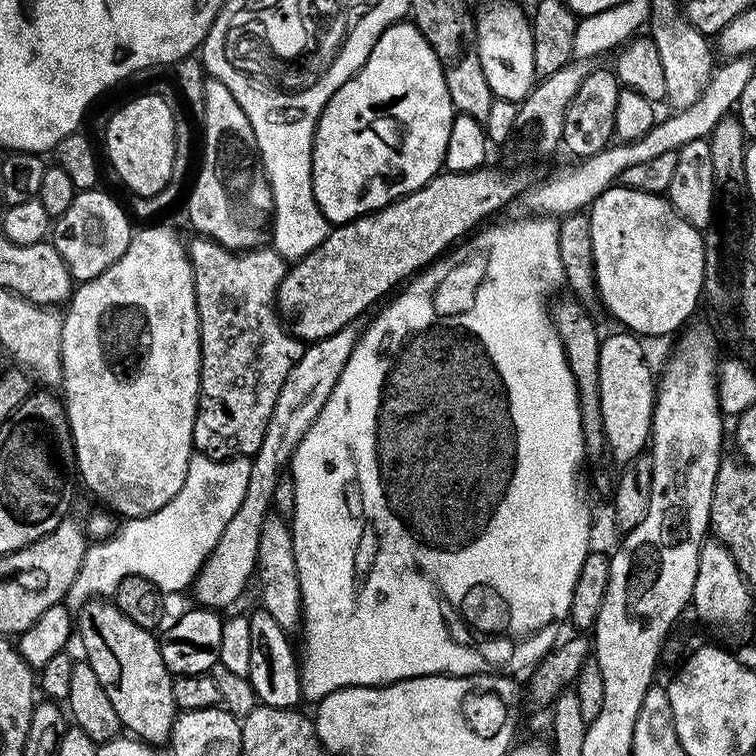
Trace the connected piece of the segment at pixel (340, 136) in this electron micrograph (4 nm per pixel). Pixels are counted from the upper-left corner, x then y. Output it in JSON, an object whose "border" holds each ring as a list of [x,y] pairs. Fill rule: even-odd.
{"border":[[[411,22],[391,24],[378,38],[378,42],[374,42],[374,50],[370,50],[364,65],[326,102],[316,123],[316,133],[312,139],[313,196],[322,214],[328,219],[329,225],[349,224],[359,216],[366,216],[369,212],[376,212],[379,208],[384,208],[387,204],[400,200],[406,194],[426,186],[426,182],[434,179],[444,168],[446,142],[450,142],[450,126],[453,115],[450,90],[446,90],[446,78],[442,78],[442,66],[434,54],[434,50],[430,50],[430,42],[426,42],[426,38],[422,38],[420,31]]]}

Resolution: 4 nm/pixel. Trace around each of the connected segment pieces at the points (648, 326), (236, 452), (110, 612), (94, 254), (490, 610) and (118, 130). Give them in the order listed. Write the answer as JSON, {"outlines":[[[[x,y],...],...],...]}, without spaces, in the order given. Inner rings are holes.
{"outlines":[[[[611,186],[605,189],[599,197],[590,205],[587,213],[588,225],[590,226],[590,242],[592,243],[592,264],[596,267],[596,294],[599,303],[604,303],[604,308],[617,320],[617,325],[623,326],[627,331],[641,337],[668,336],[676,332],[692,316],[692,311],[702,300],[704,290],[704,238],[701,229],[690,226],[679,214],[672,209],[671,204],[663,195],[655,196],[642,190],[630,190],[623,186]]],[[[195,238],[196,240],[188,240],[186,247],[188,250],[188,261],[192,263],[192,278],[194,280],[194,294],[196,295],[196,309],[198,310],[198,322],[200,323],[200,397],[198,398],[198,410],[196,411],[196,421],[194,422],[194,434],[192,435],[192,447],[195,449],[199,455],[209,456],[210,458],[214,458],[215,460],[231,460],[233,458],[251,458],[255,455],[256,451],[262,444],[262,440],[266,435],[266,424],[270,419],[270,414],[273,413],[274,404],[278,399],[278,392],[282,388],[282,384],[286,381],[286,376],[290,374],[290,370],[292,370],[296,363],[298,363],[299,359],[302,358],[305,350],[305,345],[298,339],[297,336],[292,335],[291,332],[288,331],[285,323],[280,318],[279,312],[276,310],[276,290],[279,288],[280,283],[282,282],[282,278],[284,277],[284,273],[286,271],[286,260],[279,255],[275,251],[272,246],[261,246],[259,248],[251,249],[247,252],[234,252],[230,248],[223,248],[218,242],[214,242],[213,240],[207,238]]],[[[93,598],[79,605],[78,615],[74,620],[74,628],[78,633],[78,644],[84,647],[83,659],[98,674],[98,682],[102,682],[102,690],[106,690],[114,710],[118,713],[121,729],[128,728],[133,737],[143,740],[149,746],[167,745],[172,738],[172,727],[178,715],[174,702],[173,675],[168,671],[166,662],[162,662],[160,641],[149,629],[138,626],[118,610],[115,603],[104,598]]],[[[77,191],[74,202],[70,202],[70,210],[55,217],[50,228],[50,243],[62,256],[62,262],[66,262],[68,272],[76,282],[101,276],[111,264],[122,258],[122,254],[126,254],[134,235],[126,208],[124,213],[123,206],[114,197],[100,191]]],[[[529,215],[529,220],[508,220],[505,224],[492,224],[481,227],[475,234],[469,235],[463,242],[457,243],[447,254],[429,264],[419,274],[411,277],[379,309],[380,313],[359,333],[359,340],[334,386],[330,398],[318,414],[317,420],[306,431],[294,457],[294,475],[296,478],[296,505],[290,521],[292,541],[294,542],[294,558],[298,562],[298,582],[302,590],[302,633],[304,632],[304,652],[299,657],[300,690],[305,701],[319,702],[323,696],[329,696],[340,688],[370,688],[395,684],[397,680],[413,680],[415,676],[479,676],[481,674],[517,674],[525,668],[531,669],[540,663],[540,657],[552,651],[557,643],[556,623],[567,617],[570,610],[570,598],[574,594],[574,582],[578,582],[578,570],[582,570],[582,562],[588,557],[592,540],[592,516],[580,497],[580,484],[576,481],[576,471],[580,468],[580,460],[585,459],[584,435],[580,421],[580,396],[576,392],[574,376],[570,374],[568,359],[560,341],[560,335],[552,324],[550,315],[550,299],[548,295],[564,284],[562,260],[558,258],[559,223],[551,215]]],[[[159,94],[136,96],[108,120],[104,148],[116,176],[129,188],[133,197],[158,194],[170,182],[174,166],[174,118],[177,113]]]]}

